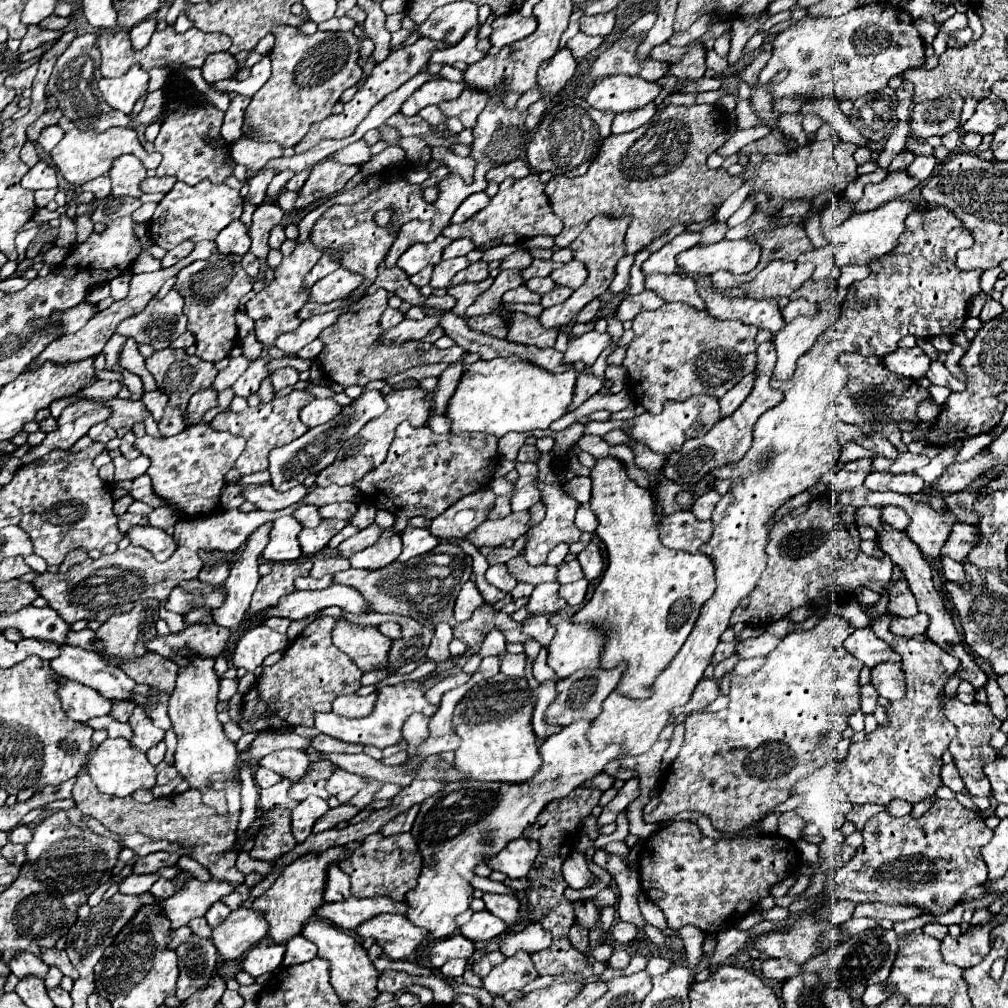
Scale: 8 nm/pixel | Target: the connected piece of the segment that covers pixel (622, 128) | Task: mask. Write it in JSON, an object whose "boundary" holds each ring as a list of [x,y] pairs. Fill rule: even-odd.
{"boundary":[[[649,103],[641,111],[635,111],[635,113],[629,113],[629,115],[615,115],[615,119],[613,119],[613,135],[629,133],[629,131],[645,125],[655,115],[655,111],[657,111],[655,103]]]}

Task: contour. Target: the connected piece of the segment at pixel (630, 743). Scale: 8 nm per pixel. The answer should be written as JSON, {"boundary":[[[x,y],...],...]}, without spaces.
{"boundary":[[[817,343],[797,359],[797,369],[791,379],[771,379],[771,387],[785,393],[783,401],[765,411],[755,423],[753,447],[741,461],[711,471],[715,479],[727,477],[733,481],[729,493],[723,495],[713,511],[713,535],[699,549],[699,553],[709,555],[715,563],[717,589],[713,597],[705,601],[685,645],[655,679],[651,697],[629,699],[613,691],[605,699],[603,711],[589,731],[589,743],[595,751],[601,751],[611,743],[623,743],[623,755],[619,755],[619,759],[649,751],[661,729],[667,725],[671,711],[691,699],[693,689],[711,663],[721,633],[729,627],[733,609],[745,595],[749,595],[749,591],[755,589],[761,573],[765,571],[765,545],[769,533],[769,527],[765,525],[767,519],[787,499],[809,489],[823,473],[835,469],[835,447],[839,441],[837,433],[833,433],[833,423],[837,417],[839,393],[847,385],[849,377],[851,373],[839,365],[839,353],[833,349],[833,343]]]}

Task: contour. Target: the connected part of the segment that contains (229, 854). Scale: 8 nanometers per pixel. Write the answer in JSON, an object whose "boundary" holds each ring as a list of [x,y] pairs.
{"boundary":[[[81,773],[77,777],[77,783],[73,787],[73,801],[83,811],[83,815],[95,817],[115,835],[143,833],[151,839],[167,839],[169,843],[175,843],[175,845],[185,847],[185,849],[197,847],[199,849],[199,863],[203,867],[207,867],[215,879],[229,881],[229,883],[233,881],[235,885],[239,885],[239,883],[243,883],[245,875],[241,871],[237,871],[237,867],[235,867],[237,851],[235,851],[233,833],[237,833],[237,819],[239,819],[239,811],[241,811],[241,784],[237,778],[235,781],[214,783],[214,787],[218,791],[223,789],[226,792],[229,813],[233,815],[233,819],[227,819],[227,821],[219,819],[215,815],[215,811],[209,811],[209,807],[203,805],[201,793],[193,791],[193,789],[179,793],[179,795],[157,799],[151,805],[141,805],[131,795],[129,797],[115,797],[115,795],[99,793],[99,789],[91,781],[89,773]]]}

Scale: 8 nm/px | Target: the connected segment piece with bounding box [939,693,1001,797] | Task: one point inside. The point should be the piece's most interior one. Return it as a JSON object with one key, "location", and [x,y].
{"location":[975,723]}

